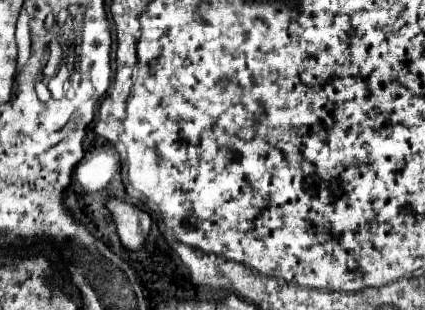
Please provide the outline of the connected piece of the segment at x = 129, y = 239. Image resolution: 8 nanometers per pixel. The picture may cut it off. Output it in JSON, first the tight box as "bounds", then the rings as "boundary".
{"bounds":[107,199,151,251],"boundary":[[[111,199],[107,207],[117,223],[117,233],[123,247],[129,251],[139,251],[151,231],[151,217],[145,211],[139,211],[133,205],[115,199]]]}

